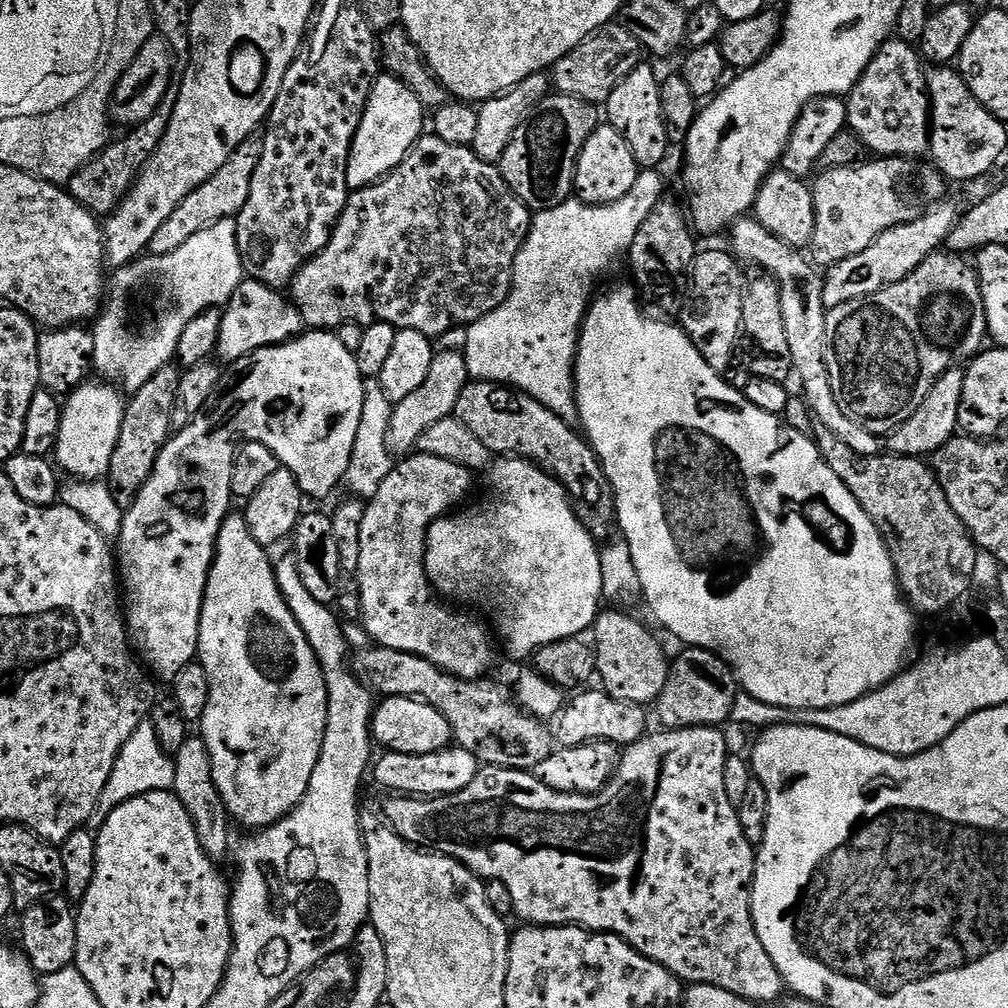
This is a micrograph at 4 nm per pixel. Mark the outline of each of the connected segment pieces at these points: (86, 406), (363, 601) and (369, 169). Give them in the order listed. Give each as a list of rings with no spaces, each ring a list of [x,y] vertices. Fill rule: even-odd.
[[[92,383],[81,384],[63,401],[62,422],[54,449],[55,463],[72,475],[69,477],[83,478],[88,482],[99,481],[108,475],[110,458],[114,458],[114,446],[118,446],[126,403],[125,397],[113,385]]]
[[[412,454],[401,459],[378,486],[378,492],[367,501],[362,518],[362,554],[358,554],[356,571],[360,591],[360,620],[364,631],[368,633],[369,641],[381,648],[416,655],[442,671],[464,680],[478,680],[487,673],[484,671],[492,664],[494,636],[474,617],[467,616],[464,613],[467,611],[449,606],[439,595],[434,594],[432,583],[424,569],[424,556],[428,552],[430,526],[465,503],[463,500],[472,488],[472,479],[474,476],[469,469],[446,458]]]
[[[387,74],[377,76],[346,166],[349,189],[367,188],[395,170],[425,132],[426,109],[422,102],[418,102],[418,98],[398,77]]]

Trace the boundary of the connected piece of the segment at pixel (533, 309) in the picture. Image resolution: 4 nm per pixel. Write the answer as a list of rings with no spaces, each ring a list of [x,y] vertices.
[[[642,168],[634,182],[634,190],[626,198],[618,198],[613,204],[583,204],[569,198],[545,212],[537,212],[532,218],[532,228],[524,245],[518,250],[512,267],[512,286],[508,297],[490,314],[467,325],[463,333],[462,351],[472,380],[488,380],[515,391],[524,392],[530,398],[542,402],[546,410],[558,414],[567,424],[575,425],[576,415],[576,347],[580,341],[580,329],[588,315],[590,295],[597,291],[596,283],[612,268],[612,263],[627,253],[634,242],[634,234],[642,230],[642,222],[650,218],[650,210],[658,206],[665,195],[664,184],[652,180],[653,169]]]

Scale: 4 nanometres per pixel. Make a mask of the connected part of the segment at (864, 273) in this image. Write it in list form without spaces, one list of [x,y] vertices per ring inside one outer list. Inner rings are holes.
[[[949,202],[933,204],[923,216],[914,222],[891,228],[882,234],[862,254],[846,258],[827,269],[824,281],[824,307],[837,308],[851,300],[874,294],[902,278],[906,278],[926,257],[931,256],[947,241],[950,230],[956,225],[958,211]]]

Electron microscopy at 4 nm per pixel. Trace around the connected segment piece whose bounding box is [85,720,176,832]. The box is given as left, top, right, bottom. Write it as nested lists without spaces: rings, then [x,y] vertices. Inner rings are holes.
[[[150,720],[139,724],[138,729],[130,736],[130,741],[119,752],[115,760],[114,770],[107,779],[106,790],[99,798],[99,806],[87,820],[85,827],[89,831],[97,832],[105,824],[106,818],[127,801],[140,797],[148,792],[171,791],[174,784],[174,768],[176,764],[173,757],[167,754],[157,740],[157,733]]]

